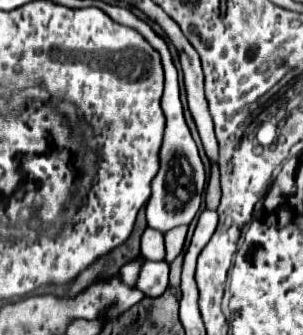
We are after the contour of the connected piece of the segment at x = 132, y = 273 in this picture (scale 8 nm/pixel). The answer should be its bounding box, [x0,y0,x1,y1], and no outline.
[121,260,143,286]

